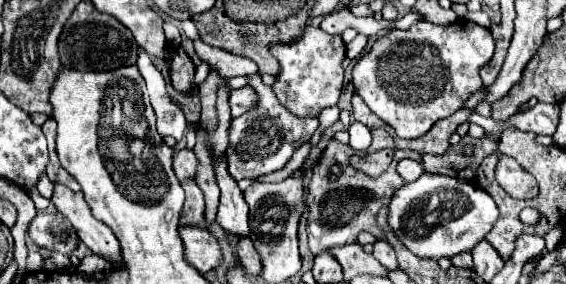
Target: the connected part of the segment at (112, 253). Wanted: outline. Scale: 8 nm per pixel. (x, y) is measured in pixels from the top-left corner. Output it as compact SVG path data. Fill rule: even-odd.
M55 184L55 190L53 190L53 196L51 196L51 202L55 206L55 210L69 218L71 226L75 228L79 240L95 254L101 254L113 262L117 262L119 266L123 264L121 260L121 248L119 248L119 242L117 238L113 236L111 228L107 228L103 222L95 220L91 216L91 210L89 206L85 204L83 200L83 194L75 194L73 190L69 190L67 186L61 186L61 184Z

